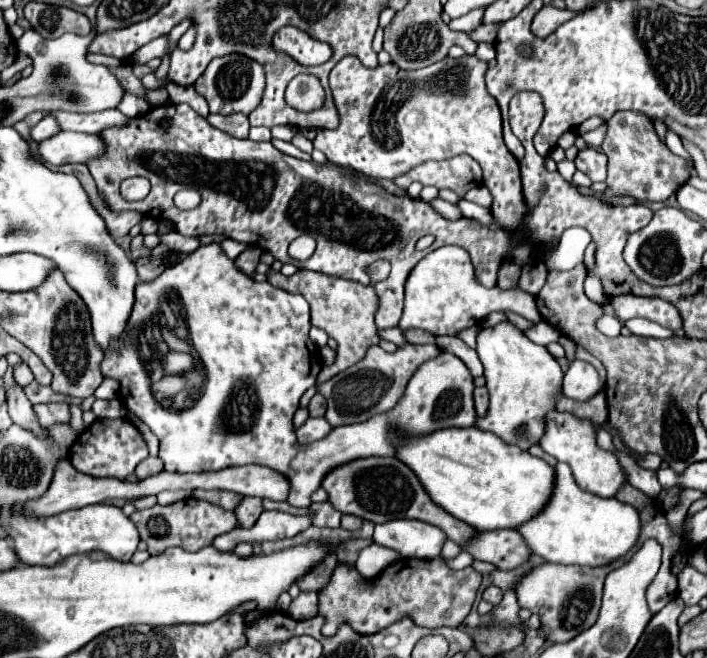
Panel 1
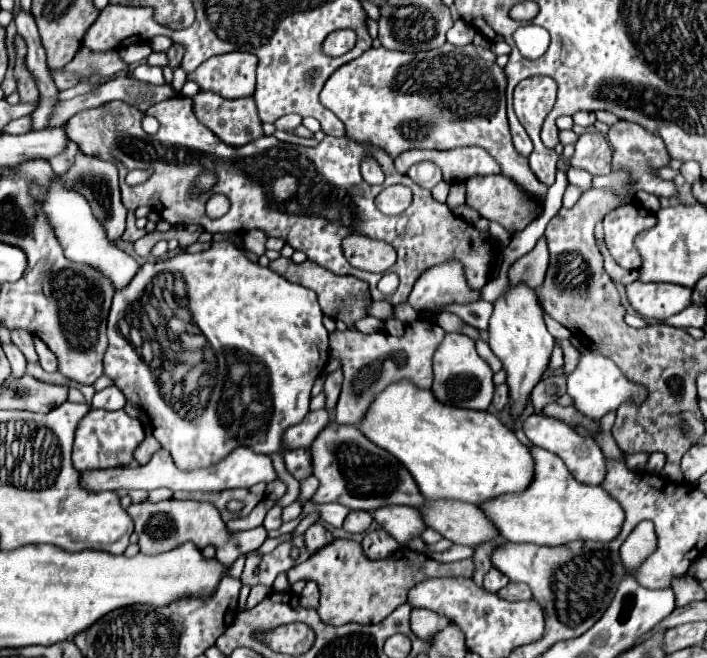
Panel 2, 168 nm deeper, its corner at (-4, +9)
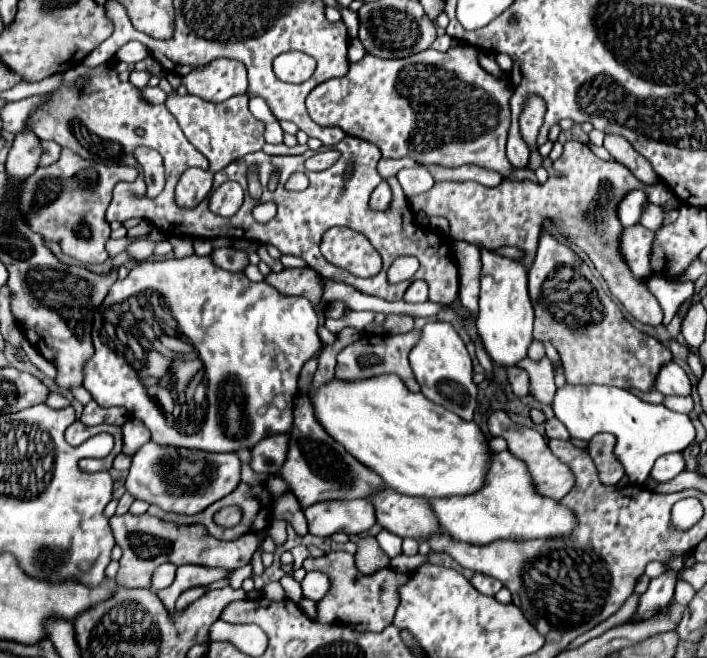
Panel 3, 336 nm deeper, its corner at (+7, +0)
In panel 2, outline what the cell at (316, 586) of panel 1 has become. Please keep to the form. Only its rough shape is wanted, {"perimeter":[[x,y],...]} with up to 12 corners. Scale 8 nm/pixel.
{"perimeter":[[314,523],[304,533],[306,547],[316,553],[332,541],[332,535]]}

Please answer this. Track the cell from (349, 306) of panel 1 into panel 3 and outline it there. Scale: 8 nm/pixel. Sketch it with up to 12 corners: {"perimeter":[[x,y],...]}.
{"perimeter":[[311,268],[271,272],[265,282],[321,308],[323,282]]}

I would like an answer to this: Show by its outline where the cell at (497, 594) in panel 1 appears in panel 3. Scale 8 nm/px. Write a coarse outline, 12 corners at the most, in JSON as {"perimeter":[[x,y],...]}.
{"perimeter":[[479,572],[471,578],[475,590],[485,596],[495,596],[503,588]]}

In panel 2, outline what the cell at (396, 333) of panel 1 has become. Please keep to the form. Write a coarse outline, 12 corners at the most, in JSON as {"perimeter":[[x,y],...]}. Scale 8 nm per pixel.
{"perimeter":[[362,317],[354,323],[356,331],[374,333],[384,329],[376,317]]}

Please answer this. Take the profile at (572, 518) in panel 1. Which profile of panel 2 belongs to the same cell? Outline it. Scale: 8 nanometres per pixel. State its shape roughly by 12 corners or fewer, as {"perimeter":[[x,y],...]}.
{"perimeter":[[554,453],[532,483],[478,505],[512,543],[612,541],[624,513]]}

